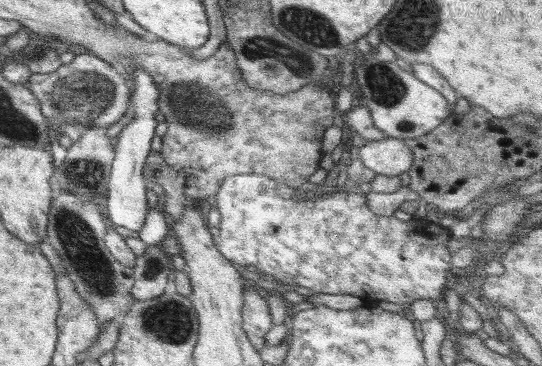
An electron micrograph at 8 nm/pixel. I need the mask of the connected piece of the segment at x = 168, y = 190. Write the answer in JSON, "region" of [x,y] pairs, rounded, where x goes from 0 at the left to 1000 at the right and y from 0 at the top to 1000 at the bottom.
{"region":[[[279,413],[266,448],[266,489],[279,489],[277,503],[290,503],[304,522],[304,577],[321,598],[334,596],[338,574],[354,549],[341,533],[341,475],[323,470],[304,448],[297,421]]]}

